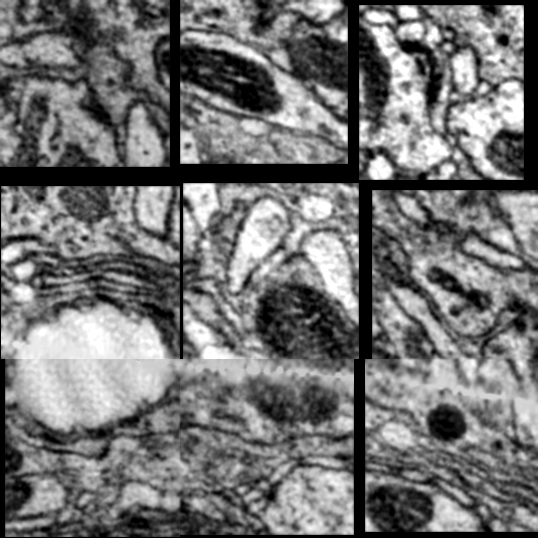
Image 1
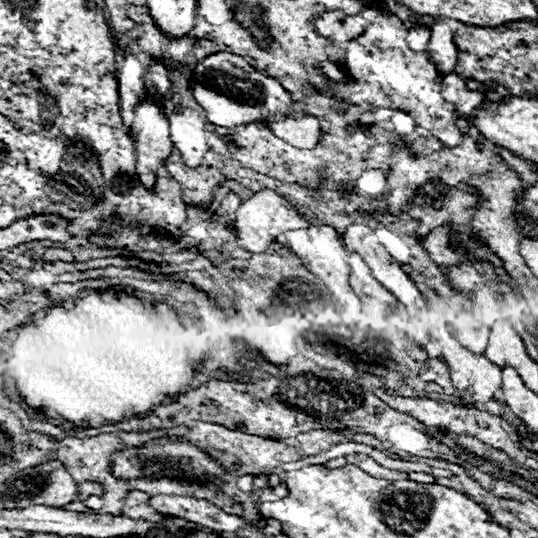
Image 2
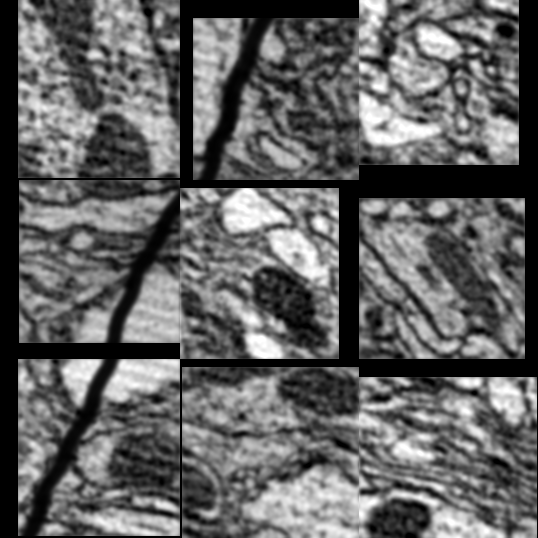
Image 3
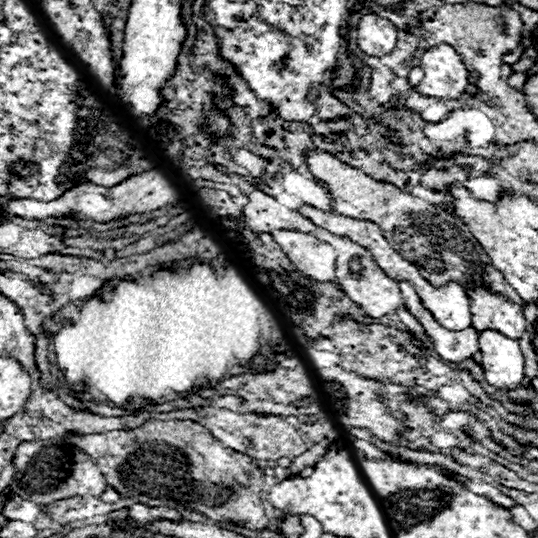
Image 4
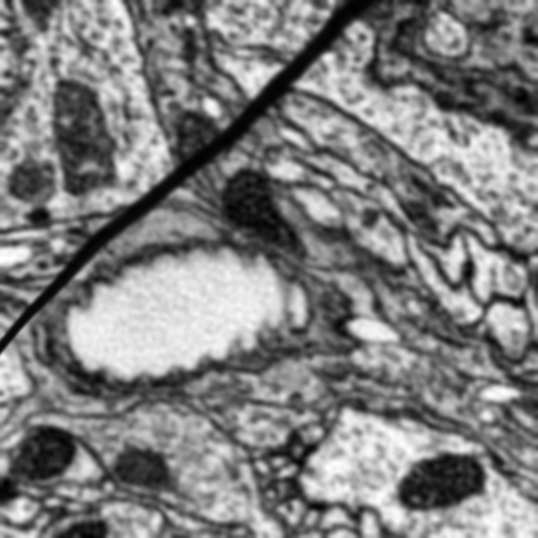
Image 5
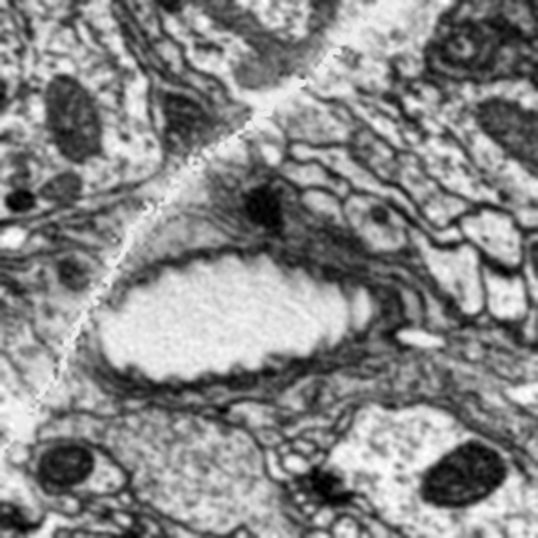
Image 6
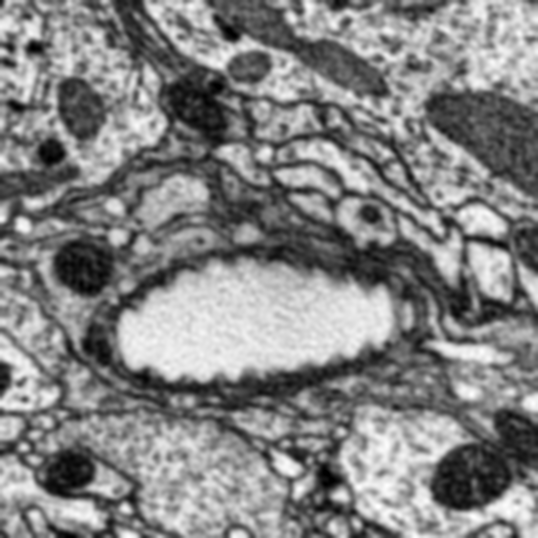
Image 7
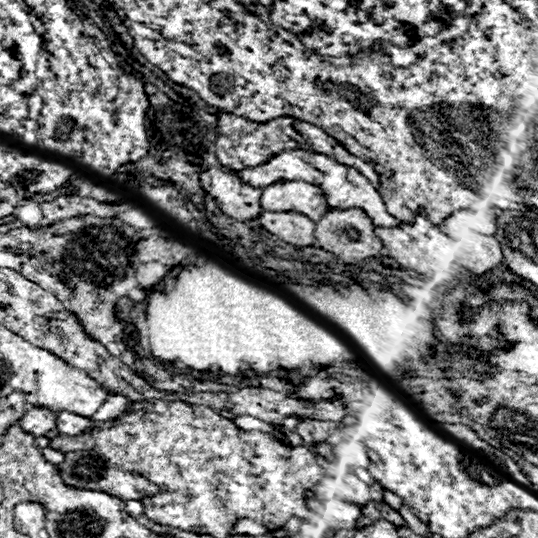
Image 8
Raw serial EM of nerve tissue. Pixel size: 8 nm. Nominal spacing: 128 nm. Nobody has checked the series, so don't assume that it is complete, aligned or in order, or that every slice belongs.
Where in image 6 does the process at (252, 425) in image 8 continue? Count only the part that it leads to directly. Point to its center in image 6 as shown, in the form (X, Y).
(295, 463)

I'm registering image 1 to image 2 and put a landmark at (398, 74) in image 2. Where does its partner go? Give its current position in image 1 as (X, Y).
(385, 76)

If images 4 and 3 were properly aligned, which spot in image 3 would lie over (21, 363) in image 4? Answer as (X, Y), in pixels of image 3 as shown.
(43, 372)

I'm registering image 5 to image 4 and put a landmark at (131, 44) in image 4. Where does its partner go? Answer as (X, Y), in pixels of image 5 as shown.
(154, 51)

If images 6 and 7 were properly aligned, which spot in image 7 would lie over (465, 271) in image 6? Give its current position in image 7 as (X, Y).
(458, 279)

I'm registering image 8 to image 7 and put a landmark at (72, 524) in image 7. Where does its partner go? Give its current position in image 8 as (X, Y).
(74, 525)

